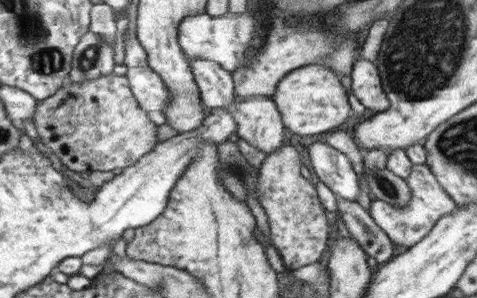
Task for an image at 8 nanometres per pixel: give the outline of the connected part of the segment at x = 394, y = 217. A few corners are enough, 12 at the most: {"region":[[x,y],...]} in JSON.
{"region":[[425,164],[412,165],[406,206],[367,212],[394,246],[422,240],[455,202]]}

